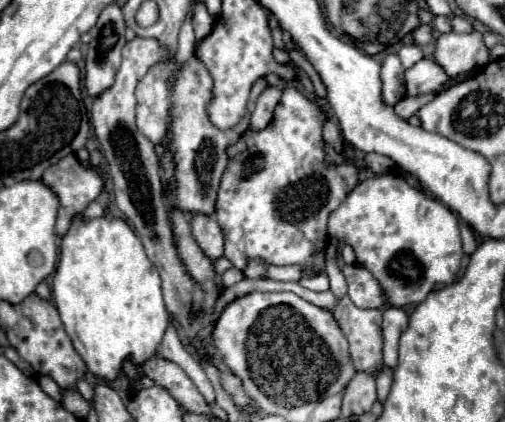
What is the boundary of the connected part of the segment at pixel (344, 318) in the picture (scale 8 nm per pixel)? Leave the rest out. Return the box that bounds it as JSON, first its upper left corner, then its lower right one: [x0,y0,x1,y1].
[332,295,384,373]

